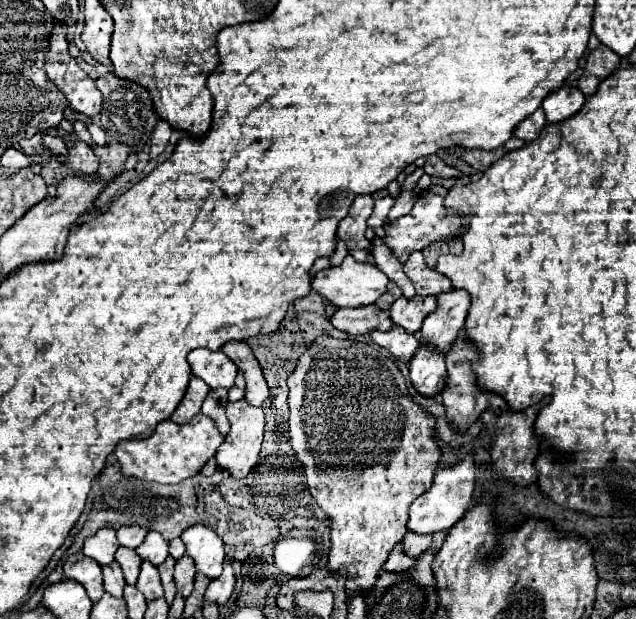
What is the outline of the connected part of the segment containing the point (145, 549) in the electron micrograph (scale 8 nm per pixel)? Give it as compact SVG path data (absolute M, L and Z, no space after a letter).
M148 532L136 552L144 560L150 560L154 566L160 566L168 558L168 542L162 538L160 532Z

